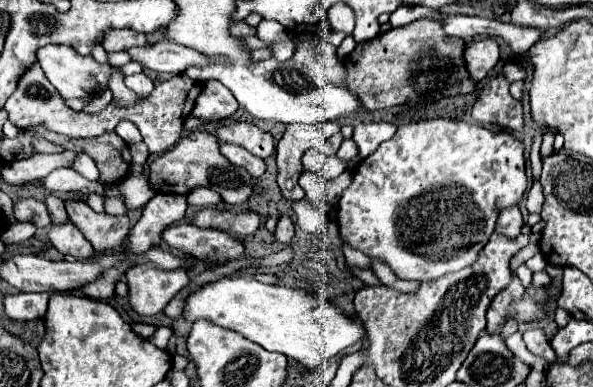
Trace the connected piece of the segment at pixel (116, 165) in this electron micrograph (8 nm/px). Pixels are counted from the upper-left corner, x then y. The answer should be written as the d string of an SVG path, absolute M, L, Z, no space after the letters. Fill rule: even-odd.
M105 132L99 138L87 138L87 140L73 140L63 134L49 134L47 140L63 146L65 150L89 154L95 160L103 182L113 184L129 174L127 172L131 164L129 144L125 144L125 140L117 136L117 132Z

